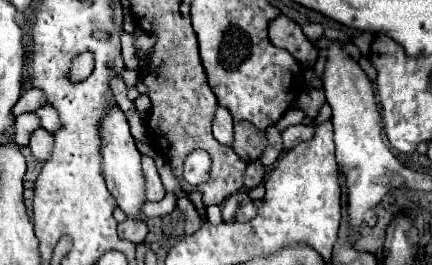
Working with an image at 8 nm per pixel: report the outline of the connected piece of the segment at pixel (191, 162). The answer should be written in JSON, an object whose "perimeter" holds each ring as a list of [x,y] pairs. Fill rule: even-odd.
{"perimeter":[[[191,152],[183,165],[183,177],[191,186],[197,186],[209,179],[212,161],[207,152]]]}

